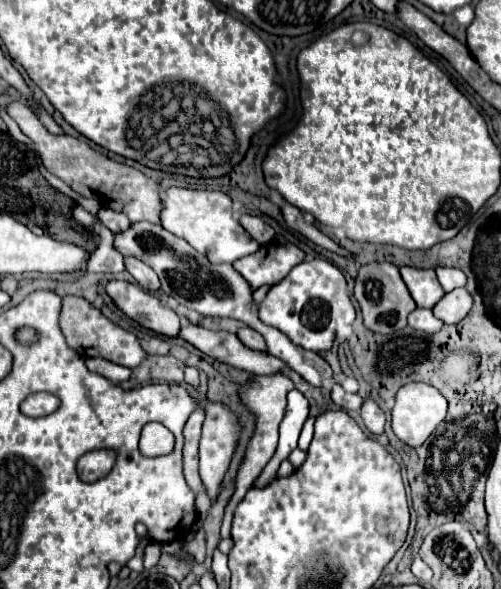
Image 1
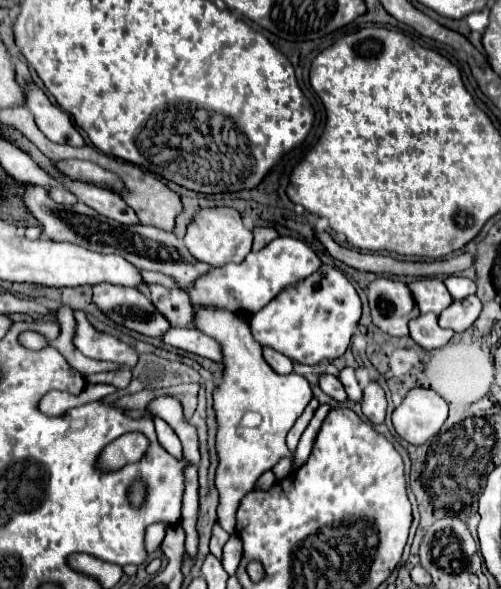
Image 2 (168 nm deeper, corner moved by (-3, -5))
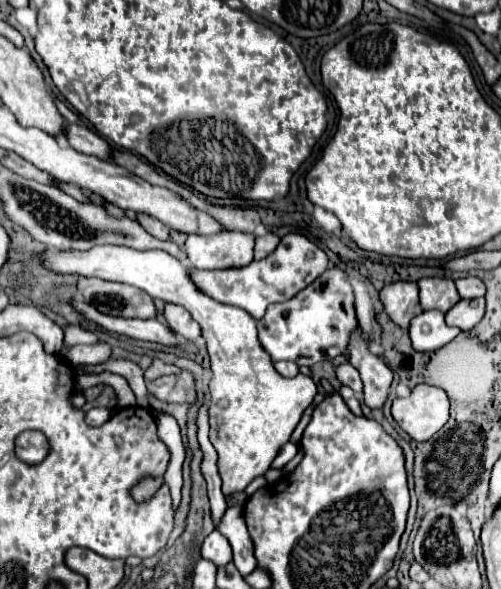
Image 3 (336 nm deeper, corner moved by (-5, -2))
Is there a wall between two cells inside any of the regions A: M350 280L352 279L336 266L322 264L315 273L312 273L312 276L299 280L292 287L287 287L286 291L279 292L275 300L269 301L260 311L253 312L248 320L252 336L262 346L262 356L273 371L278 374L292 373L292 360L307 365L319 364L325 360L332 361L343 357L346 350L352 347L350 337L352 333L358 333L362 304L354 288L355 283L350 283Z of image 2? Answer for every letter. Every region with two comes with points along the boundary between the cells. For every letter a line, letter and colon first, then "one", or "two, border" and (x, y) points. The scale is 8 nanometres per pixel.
A: two, border (262, 346), (271, 347), (291, 360)

